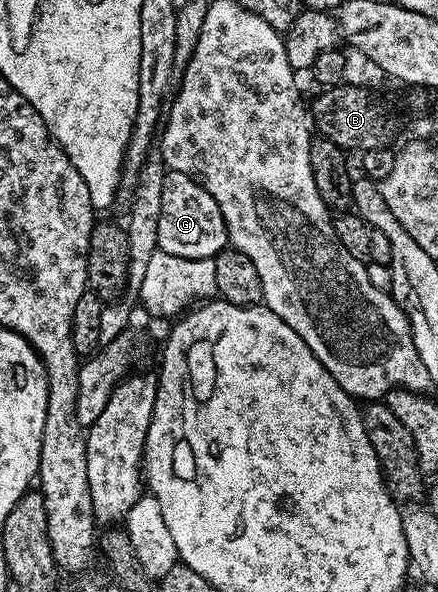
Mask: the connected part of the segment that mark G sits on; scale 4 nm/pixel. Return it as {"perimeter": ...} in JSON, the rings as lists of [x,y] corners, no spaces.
{"perimeter":[[[167,173],[165,187],[161,187],[161,217],[157,219],[157,243],[159,251],[191,260],[209,260],[222,249],[228,248],[227,224],[221,215],[221,207],[217,207],[217,199],[213,199],[213,195],[209,195],[209,191],[205,191],[205,187],[201,187],[188,173]]]}

